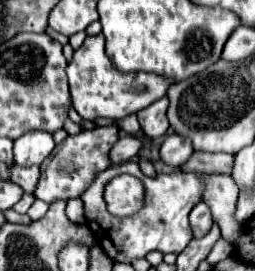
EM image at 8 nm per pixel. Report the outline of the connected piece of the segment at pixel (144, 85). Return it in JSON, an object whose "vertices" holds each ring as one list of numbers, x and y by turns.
{"vertices":[[86,36,84,44,74,52,72,62,66,68,68,80,70,80,70,94,76,112,86,118,94,120,98,116,104,118,124,118,128,114,134,114,146,106,150,106,154,100,166,96,168,86,172,84,170,78,162,78,160,74,122,74,112,66,112,60,104,52,104,36]]}

